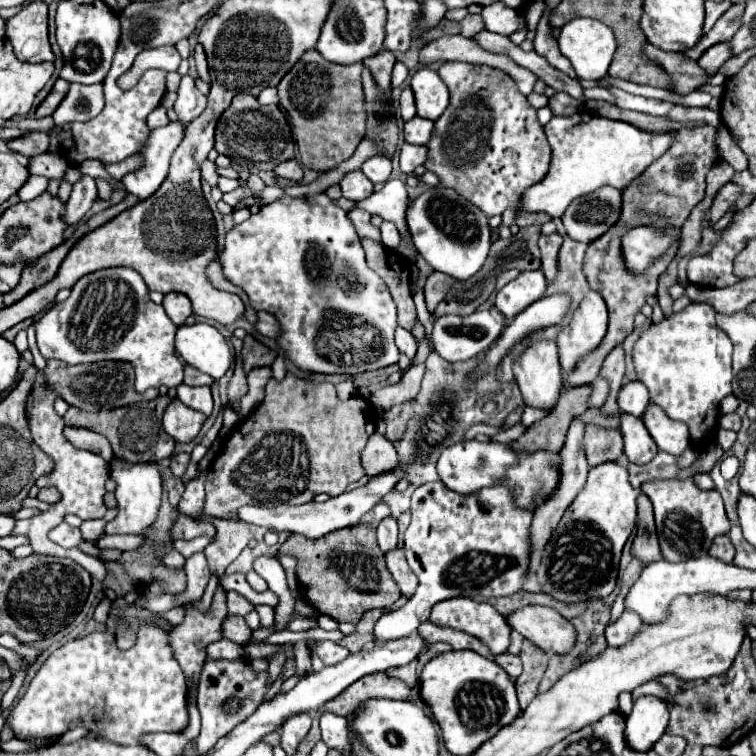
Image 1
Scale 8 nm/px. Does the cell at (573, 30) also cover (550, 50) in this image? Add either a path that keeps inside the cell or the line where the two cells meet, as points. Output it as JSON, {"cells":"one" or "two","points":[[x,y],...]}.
{"cells":"two","points":[[557,39],[557,44],[560,48],[560,51],[562,52],[562,55],[569,59],[569,62],[572,64],[572,67],[574,68],[574,76]]}

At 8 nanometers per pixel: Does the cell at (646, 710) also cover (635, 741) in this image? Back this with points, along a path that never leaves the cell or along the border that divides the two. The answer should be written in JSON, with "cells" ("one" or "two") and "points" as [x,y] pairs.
{"cells":"one","points":[[642,726]]}

